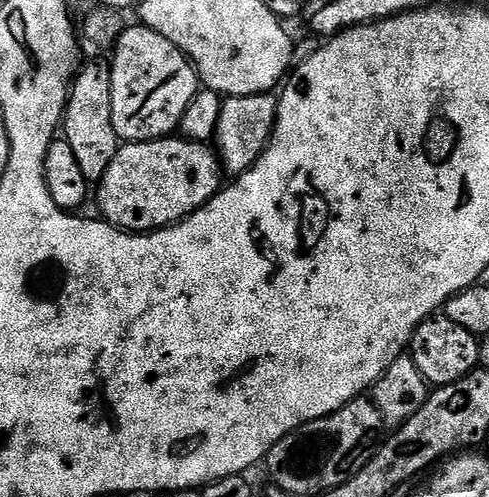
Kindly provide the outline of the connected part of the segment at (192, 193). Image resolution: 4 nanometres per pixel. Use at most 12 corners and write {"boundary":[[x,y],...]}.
{"boundary":[[208,144],[120,146],[95,189],[122,231],[166,229],[223,188]]}

